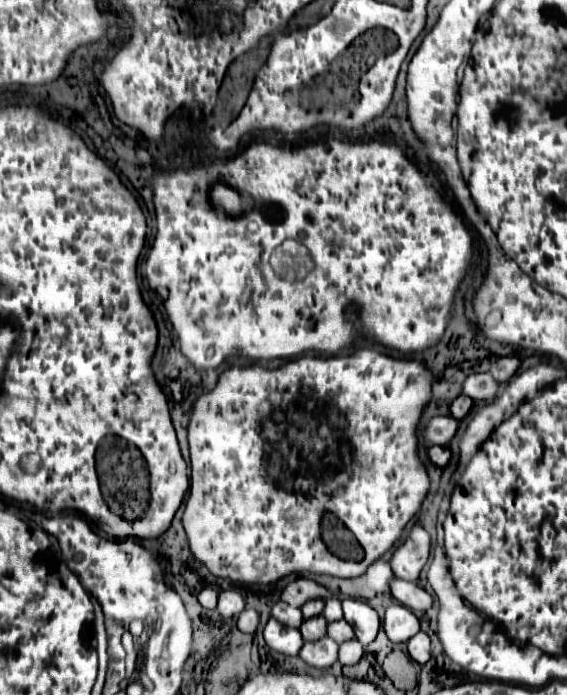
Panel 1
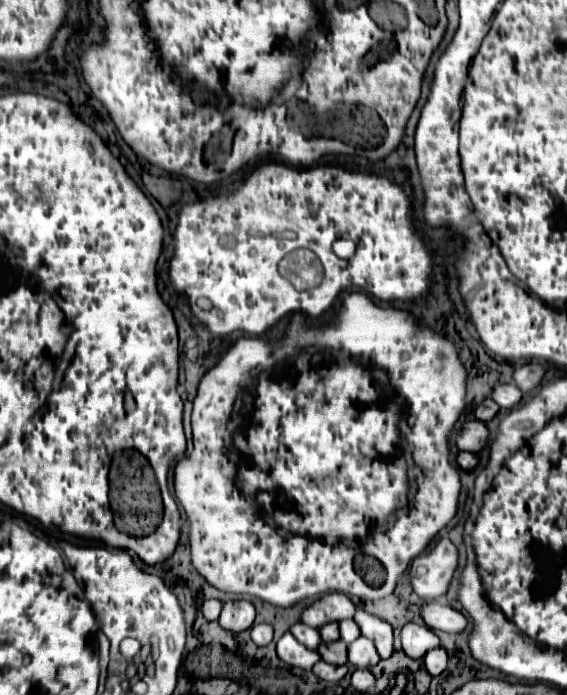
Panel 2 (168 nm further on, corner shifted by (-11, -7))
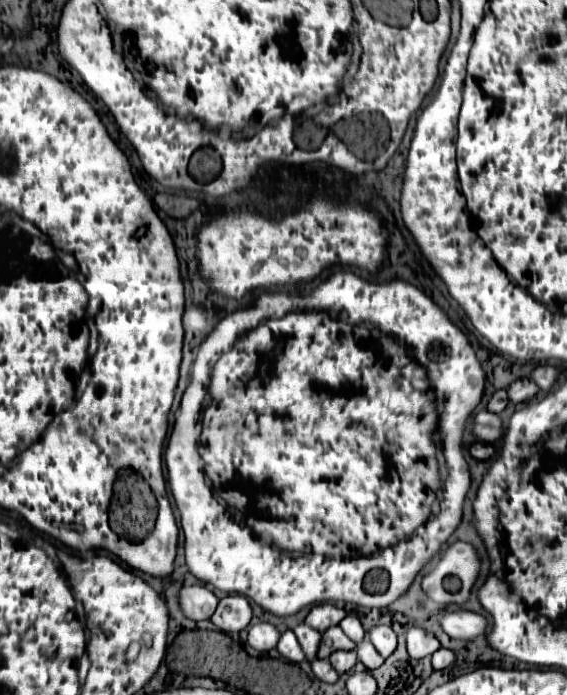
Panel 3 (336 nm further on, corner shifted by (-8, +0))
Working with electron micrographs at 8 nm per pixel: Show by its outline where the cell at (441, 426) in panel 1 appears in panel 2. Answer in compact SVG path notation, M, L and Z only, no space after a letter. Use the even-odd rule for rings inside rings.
M466 420L462 432L456 434L458 450L466 452L480 452L486 446L486 440L488 440L488 428L480 420Z

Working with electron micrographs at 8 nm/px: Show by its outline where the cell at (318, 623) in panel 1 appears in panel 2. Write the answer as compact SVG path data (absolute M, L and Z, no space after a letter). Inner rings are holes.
M342 640L328 642L328 644L322 642L318 646L318 652L324 662L330 662L330 664L344 664L346 662L346 644Z

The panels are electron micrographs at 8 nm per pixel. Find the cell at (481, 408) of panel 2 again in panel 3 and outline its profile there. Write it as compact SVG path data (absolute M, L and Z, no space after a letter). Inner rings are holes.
M501 389L501 391L495 391L495 395L489 399L487 409L489 409L491 413L501 413L501 411L507 407L507 403L509 403L507 391L505 391L505 389Z

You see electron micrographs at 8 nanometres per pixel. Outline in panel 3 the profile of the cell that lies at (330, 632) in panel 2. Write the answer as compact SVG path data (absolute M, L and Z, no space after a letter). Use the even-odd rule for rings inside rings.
M331 627L323 633L321 647L319 647L319 659L329 659L335 651L355 651L357 643L353 643L347 635L343 635L341 627Z

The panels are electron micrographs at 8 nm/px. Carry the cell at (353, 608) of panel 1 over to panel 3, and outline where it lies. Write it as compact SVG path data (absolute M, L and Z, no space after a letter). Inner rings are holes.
M373 627L369 633L375 649L387 659L395 649L397 649L397 635L391 627Z

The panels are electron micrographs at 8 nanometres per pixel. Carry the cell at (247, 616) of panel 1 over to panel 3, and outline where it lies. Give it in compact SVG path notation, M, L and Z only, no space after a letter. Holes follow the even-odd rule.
M257 623L249 627L249 645L259 653L267 653L275 649L281 633L271 623Z

